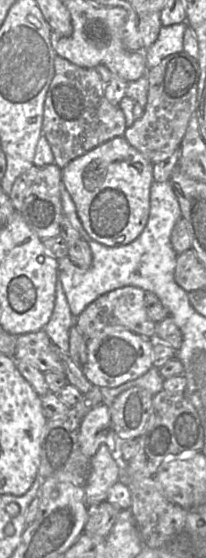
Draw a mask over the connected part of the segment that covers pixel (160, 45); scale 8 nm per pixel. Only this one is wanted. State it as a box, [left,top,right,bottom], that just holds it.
[143,22,187,70]

